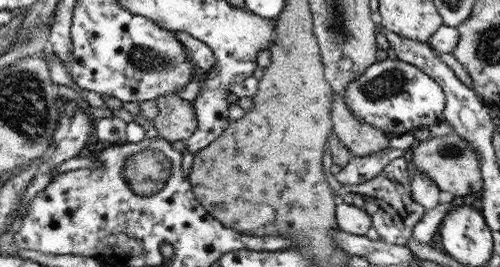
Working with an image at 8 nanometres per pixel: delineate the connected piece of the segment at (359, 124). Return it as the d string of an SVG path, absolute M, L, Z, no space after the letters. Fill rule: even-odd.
M332 94L330 119L333 137L338 138L353 156L368 156L389 146L391 136L352 114L342 94Z

